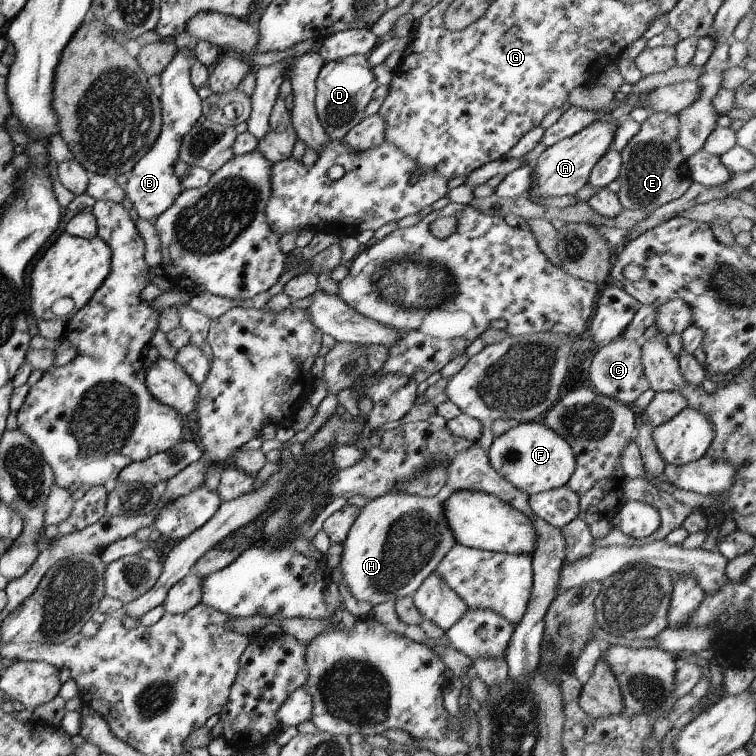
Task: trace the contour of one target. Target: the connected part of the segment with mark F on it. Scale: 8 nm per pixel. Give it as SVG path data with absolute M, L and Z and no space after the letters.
M540 421L519 423L495 438L487 450L487 459L496 474L527 496L566 485L575 471L572 449L563 438Z

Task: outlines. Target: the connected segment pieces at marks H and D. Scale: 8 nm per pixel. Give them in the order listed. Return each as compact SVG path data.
M400 491L369 500L348 531L338 566L354 599L373 606L411 597L456 544L444 516L445 495L419 497Z
M352 55L339 61L325 63L318 73L315 82L314 108L319 125L327 134L329 140L341 140L343 136L364 118L364 110L377 88L377 82L372 74L372 61L366 61L363 55Z

